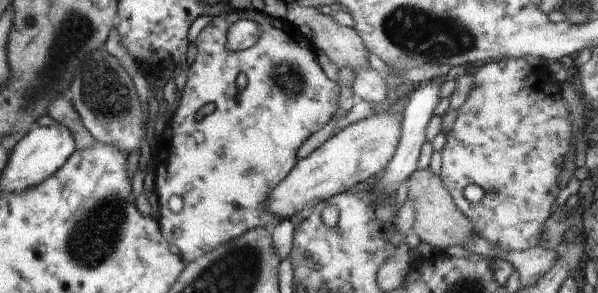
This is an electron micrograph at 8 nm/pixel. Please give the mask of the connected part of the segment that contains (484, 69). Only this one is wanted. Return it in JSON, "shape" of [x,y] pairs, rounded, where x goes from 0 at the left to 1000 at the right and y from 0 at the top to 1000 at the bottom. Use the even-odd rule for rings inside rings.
{"shape":[[[860,198],[846,205],[826,205],[811,215],[804,225],[799,242],[788,256],[789,266],[789,300],[784,314],[781,338],[764,375],[764,396],[756,440],[746,451],[746,485],[741,498],[739,519],[739,567],[736,587],[736,614],[739,628],[749,642],[756,683],[763,710],[783,744],[789,751],[793,765],[793,792],[813,812],[819,833],[829,833],[836,840],[839,853],[863,853],[876,857],[880,850],[896,843],[901,833],[906,778],[910,771],[911,751],[923,724],[923,700],[930,689],[930,672],[933,669],[936,635],[933,635],[933,601],[940,584],[943,560],[943,532],[953,512],[953,485],[957,474],[957,413],[953,410],[953,379],[946,338],[938,321],[938,294],[923,280],[918,266],[920,239],[915,235],[913,246],[900,246],[896,253],[890,225],[880,212],[876,198]],[[783,628],[796,628],[809,648],[809,666],[806,679],[796,693],[783,686],[776,672],[776,642]]]}

